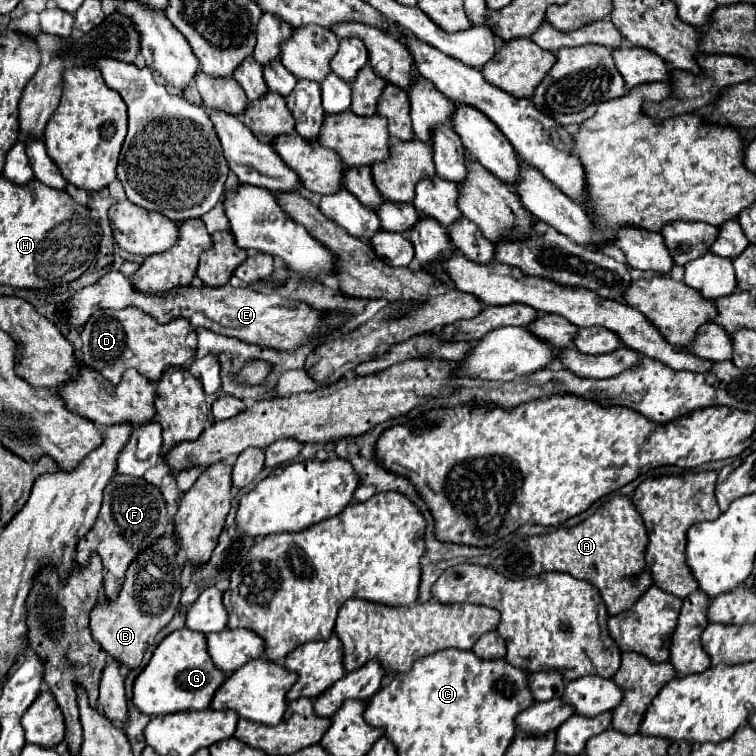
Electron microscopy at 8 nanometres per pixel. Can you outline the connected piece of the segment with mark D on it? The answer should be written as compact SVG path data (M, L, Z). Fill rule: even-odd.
M137 308L95 312L81 330L81 342L81 362L87 368L97 370L113 386L121 382L123 372L129 368L135 368L145 378L151 378L151 382L157 382L167 368L181 368L197 352L197 334L189 320L159 324Z

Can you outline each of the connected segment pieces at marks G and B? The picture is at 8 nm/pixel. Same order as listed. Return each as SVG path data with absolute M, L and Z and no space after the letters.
M181 628L155 648L151 662L137 676L133 684L133 704L151 716L173 714L179 710L205 710L225 678L227 674L213 664L207 652L207 638L201 632Z
M163 536L153 544L153 548L145 550L127 570L127 578L123 590L117 600L101 602L93 608L91 616L91 636L93 640L121 666L129 670L137 668L143 660L145 648L153 644L155 636L165 628L177 612L181 598L181 564L177 560L177 542L175 536Z

